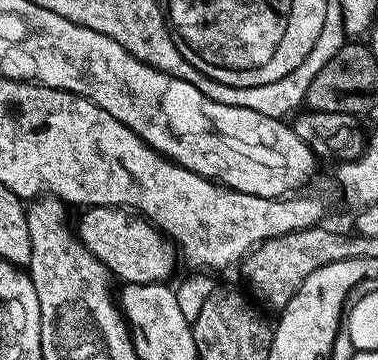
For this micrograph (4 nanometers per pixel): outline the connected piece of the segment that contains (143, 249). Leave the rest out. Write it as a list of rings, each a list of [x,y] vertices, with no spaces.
[[[98,206],[87,208],[76,232],[84,247],[104,265],[113,276],[124,283],[148,284],[167,282],[178,263],[178,249],[160,229],[147,219],[123,208]]]

